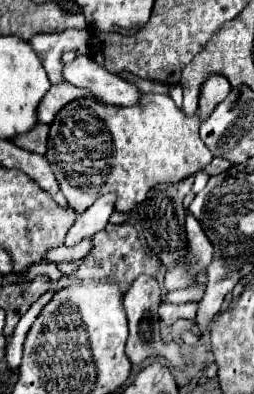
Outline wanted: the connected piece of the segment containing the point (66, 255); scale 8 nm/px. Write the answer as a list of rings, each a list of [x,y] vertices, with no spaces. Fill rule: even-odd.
[[[83,238],[79,244],[75,244],[75,246],[65,246],[65,244],[61,244],[61,246],[55,246],[55,248],[51,248],[51,252],[47,254],[47,260],[49,262],[71,262],[71,260],[77,260],[77,258],[81,258],[81,256],[85,256],[89,250],[91,250],[91,246],[93,246],[93,238]]]

